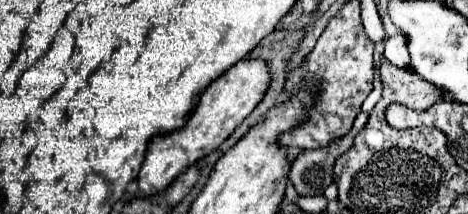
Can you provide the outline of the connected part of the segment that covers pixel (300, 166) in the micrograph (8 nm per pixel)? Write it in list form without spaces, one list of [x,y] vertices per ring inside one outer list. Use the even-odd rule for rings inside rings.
[[[359,113],[348,135],[344,139],[338,139],[336,143],[330,143],[328,149],[302,151],[296,157],[288,177],[298,195],[322,195],[324,193],[322,189],[326,189],[332,183],[334,161],[352,147],[352,137],[354,140],[364,128],[368,117],[368,114]]]

